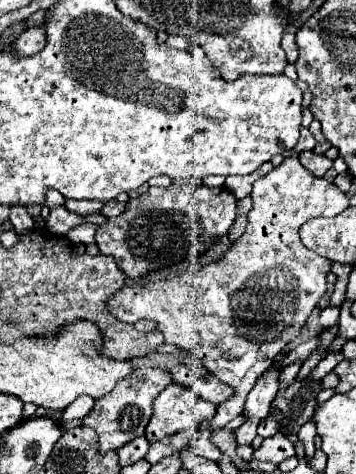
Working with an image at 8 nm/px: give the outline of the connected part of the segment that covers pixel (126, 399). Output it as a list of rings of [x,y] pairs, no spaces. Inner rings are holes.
[[[137,368],[129,376],[121,378],[117,382],[117,386],[109,394],[97,398],[91,412],[85,418],[81,418],[81,424],[89,426],[89,428],[93,428],[97,432],[97,436],[99,436],[99,452],[105,454],[109,450],[119,450],[121,446],[135,440],[137,436],[143,436],[145,428],[149,424],[151,412],[153,412],[153,400],[171,382],[173,380],[171,380],[169,372],[165,372],[165,370]]]

